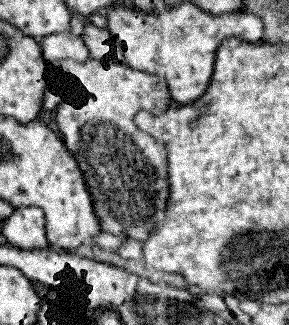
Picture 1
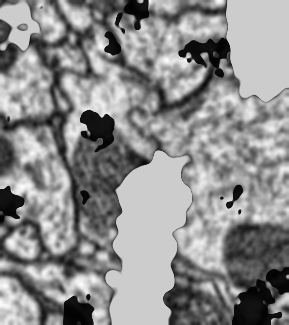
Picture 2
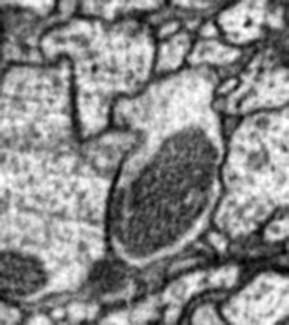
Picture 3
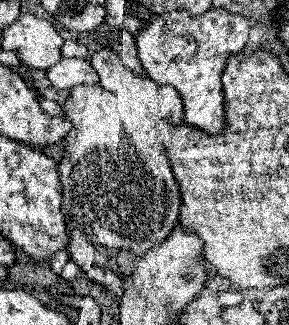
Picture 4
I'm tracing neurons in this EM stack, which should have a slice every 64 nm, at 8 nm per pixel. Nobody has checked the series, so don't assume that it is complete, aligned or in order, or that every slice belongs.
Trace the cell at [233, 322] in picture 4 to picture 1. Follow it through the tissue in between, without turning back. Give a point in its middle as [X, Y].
[271, 321]

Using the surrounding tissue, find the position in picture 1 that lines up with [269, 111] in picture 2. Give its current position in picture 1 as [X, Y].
[271, 128]

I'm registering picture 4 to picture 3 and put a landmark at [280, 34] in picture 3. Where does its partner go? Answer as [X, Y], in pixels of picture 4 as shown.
[6, 55]

